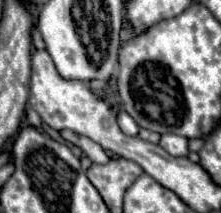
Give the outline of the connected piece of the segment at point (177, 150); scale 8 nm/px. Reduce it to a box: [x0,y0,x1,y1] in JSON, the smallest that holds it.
[159,134,189,156]

